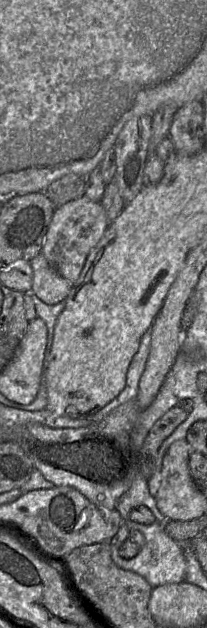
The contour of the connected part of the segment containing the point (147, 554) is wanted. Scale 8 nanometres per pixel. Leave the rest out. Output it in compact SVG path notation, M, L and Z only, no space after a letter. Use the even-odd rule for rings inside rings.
M128 519L126 522L122 522L116 535L111 539L111 542L108 542L111 545L113 562L121 569L140 575L153 588L183 582L186 574L186 559L182 544L167 535L164 527L165 523L157 520L152 524L144 525ZM132 529L139 530L144 535L145 543L134 558L124 559L119 554L119 547L129 538Z

